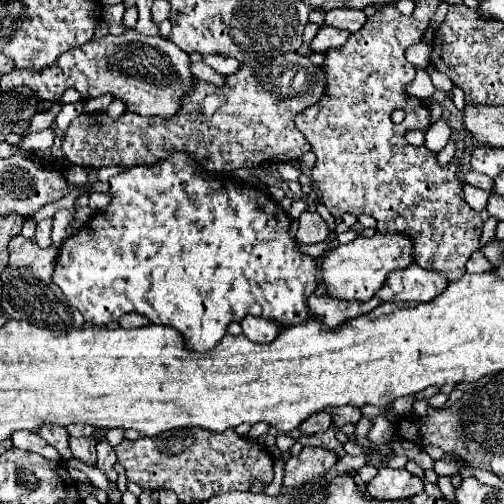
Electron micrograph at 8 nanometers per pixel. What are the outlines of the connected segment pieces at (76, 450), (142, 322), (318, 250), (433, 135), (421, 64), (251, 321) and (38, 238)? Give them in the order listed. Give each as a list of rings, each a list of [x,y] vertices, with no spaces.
[[[71,438],[69,440],[69,446],[71,446],[71,452],[73,452],[73,458],[89,464],[89,466],[95,466],[97,462],[96,454],[96,440],[94,438]]]
[[[125,314],[125,316],[121,316],[119,324],[121,324],[121,328],[141,328],[141,326],[147,326],[149,320],[141,314]]]
[[[321,242],[321,244],[311,244],[311,246],[305,246],[305,244],[295,244],[295,246],[297,246],[297,250],[299,250],[301,254],[311,256],[311,258],[321,258],[323,252],[325,252],[325,248],[327,248],[325,242]]]
[[[439,120],[429,128],[429,132],[425,136],[425,146],[433,152],[441,152],[445,148],[445,144],[449,142],[449,136],[451,136],[451,128],[447,126],[445,120]]]
[[[419,42],[417,46],[409,46],[407,50],[407,60],[415,66],[415,68],[425,68],[429,64],[429,52],[431,52],[431,46],[429,44],[423,44]]]
[[[245,316],[241,320],[241,328],[243,328],[243,334],[251,342],[267,344],[279,336],[279,332],[285,328],[285,324],[273,324],[273,320],[265,320],[263,316]]]
[[[46,218],[36,226],[35,241],[41,248],[48,248],[52,244],[52,218]]]

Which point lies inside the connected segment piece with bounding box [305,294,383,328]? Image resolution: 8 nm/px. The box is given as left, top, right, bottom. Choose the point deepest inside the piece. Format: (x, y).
(333, 312)

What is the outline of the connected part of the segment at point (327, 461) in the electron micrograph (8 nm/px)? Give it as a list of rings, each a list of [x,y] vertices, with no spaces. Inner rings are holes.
[[[305,446],[299,456],[291,456],[285,462],[283,486],[285,488],[303,486],[311,478],[323,476],[335,462],[337,462],[337,456],[333,456],[333,452],[327,452],[323,448]]]

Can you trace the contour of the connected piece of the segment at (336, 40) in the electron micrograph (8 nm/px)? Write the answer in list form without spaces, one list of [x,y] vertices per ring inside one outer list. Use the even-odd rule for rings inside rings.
[[[321,26],[317,36],[309,42],[309,50],[323,54],[333,46],[345,44],[347,38],[349,38],[349,32],[345,32],[345,30],[339,30],[339,28],[333,28],[333,26]]]

